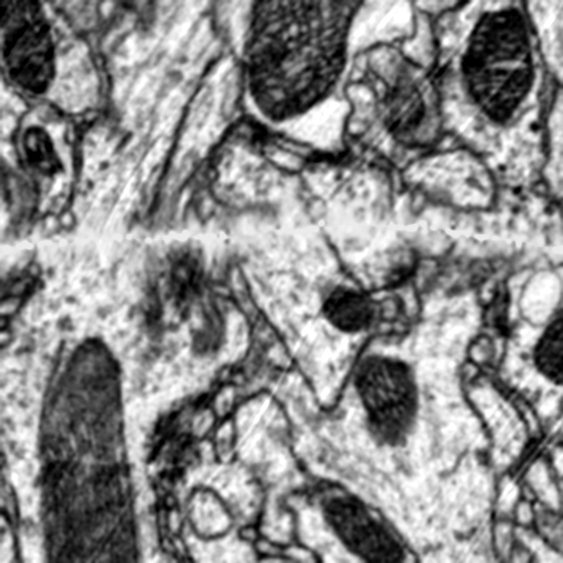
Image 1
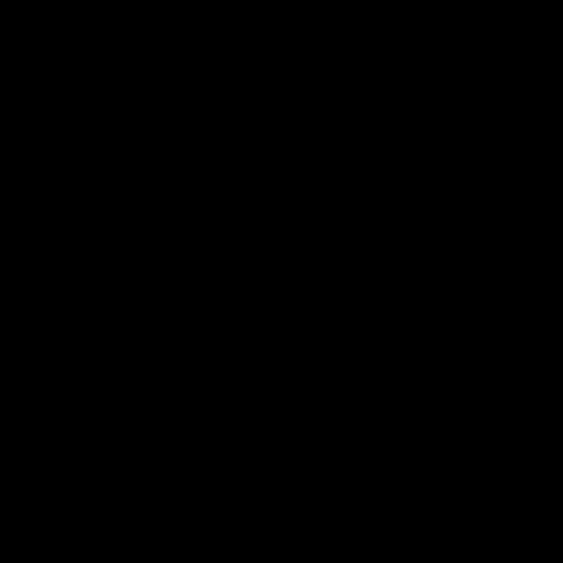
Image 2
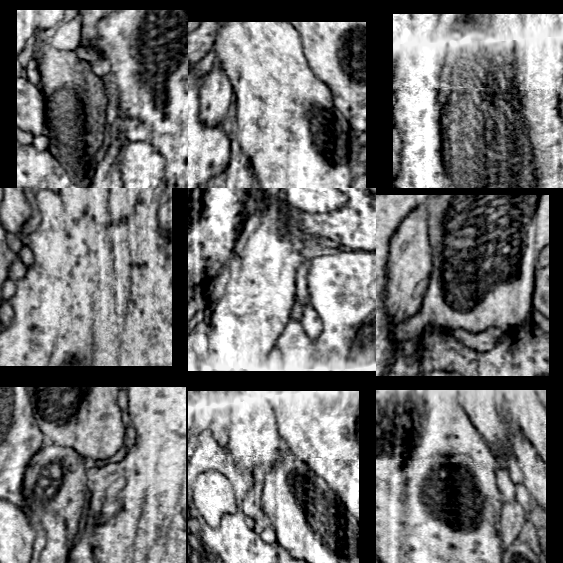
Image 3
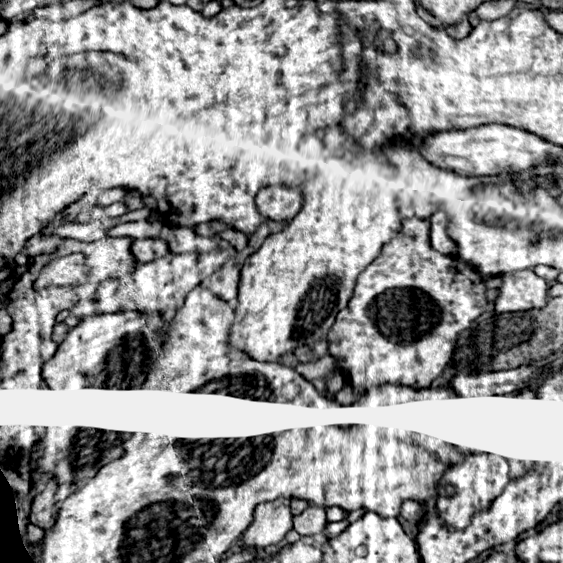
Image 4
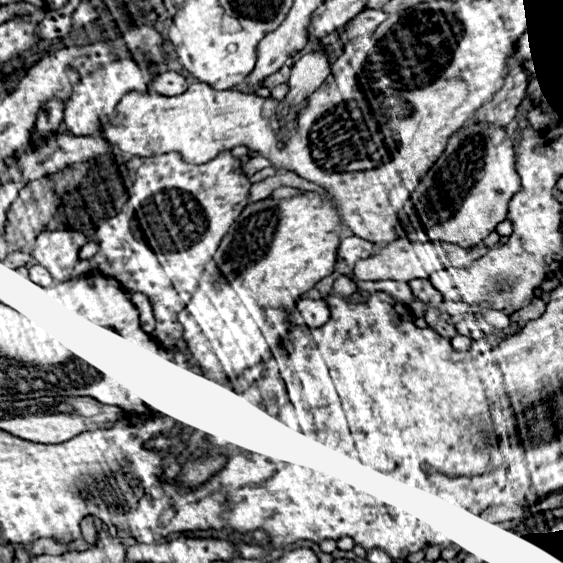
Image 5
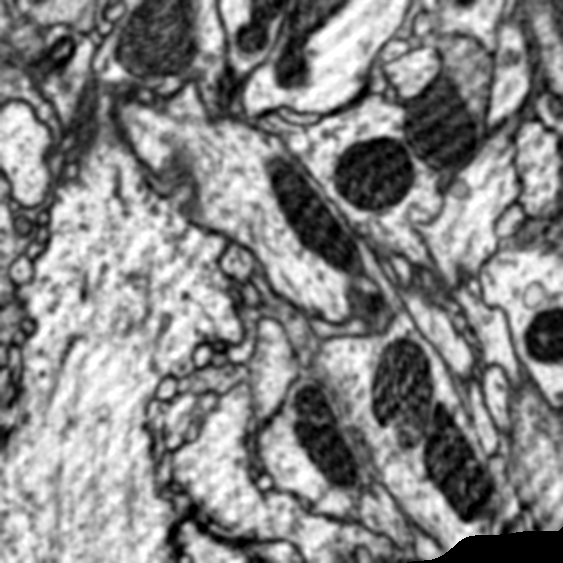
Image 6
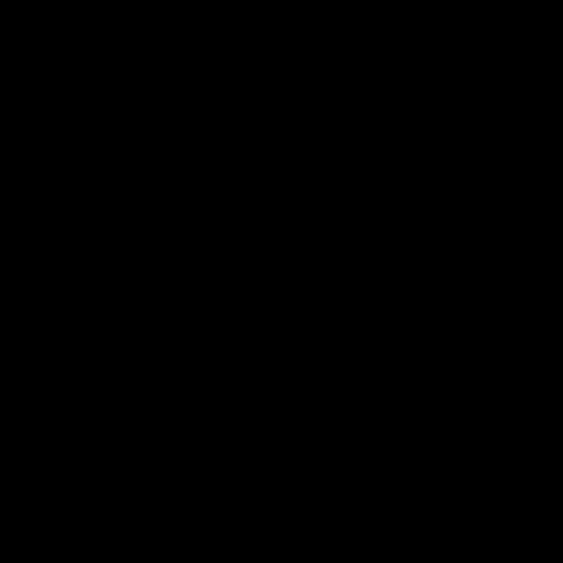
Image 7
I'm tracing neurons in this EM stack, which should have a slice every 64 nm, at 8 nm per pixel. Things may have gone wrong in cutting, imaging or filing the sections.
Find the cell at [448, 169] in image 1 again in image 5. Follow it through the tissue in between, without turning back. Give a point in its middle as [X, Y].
[95, 95]

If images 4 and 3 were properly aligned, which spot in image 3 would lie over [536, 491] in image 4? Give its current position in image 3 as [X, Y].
[177, 121]

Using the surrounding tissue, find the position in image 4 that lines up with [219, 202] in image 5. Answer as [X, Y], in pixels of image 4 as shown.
[354, 328]

